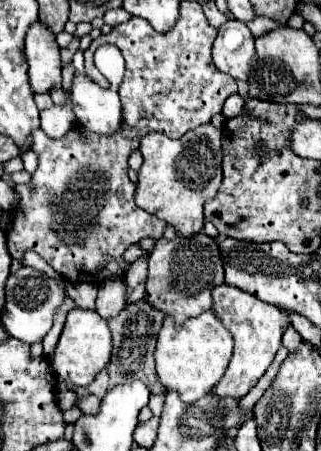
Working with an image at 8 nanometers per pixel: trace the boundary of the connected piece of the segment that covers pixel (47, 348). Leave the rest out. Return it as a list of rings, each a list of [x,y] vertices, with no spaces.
[[[68,299],[68,305],[62,305],[60,307],[60,313],[56,313],[56,323],[54,323],[54,327],[50,329],[50,333],[44,337],[44,341],[42,341],[42,345],[44,345],[44,357],[46,359],[52,359],[52,353],[54,353],[54,349],[56,349],[56,343],[58,343],[58,337],[60,337],[60,333],[62,333],[62,327],[64,327],[64,321],[66,321],[66,315],[68,315],[68,311],[72,311],[76,307],[76,303],[72,301],[72,299]]]

